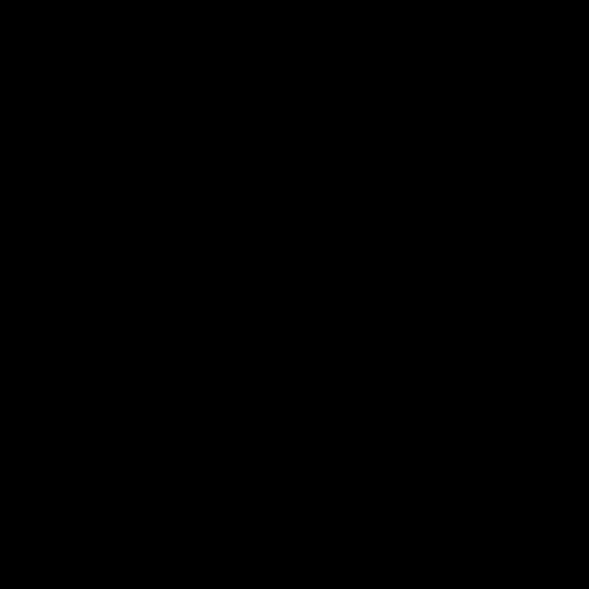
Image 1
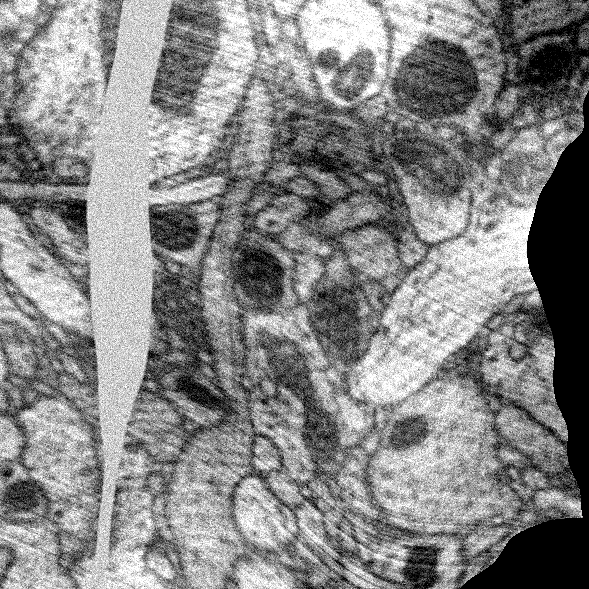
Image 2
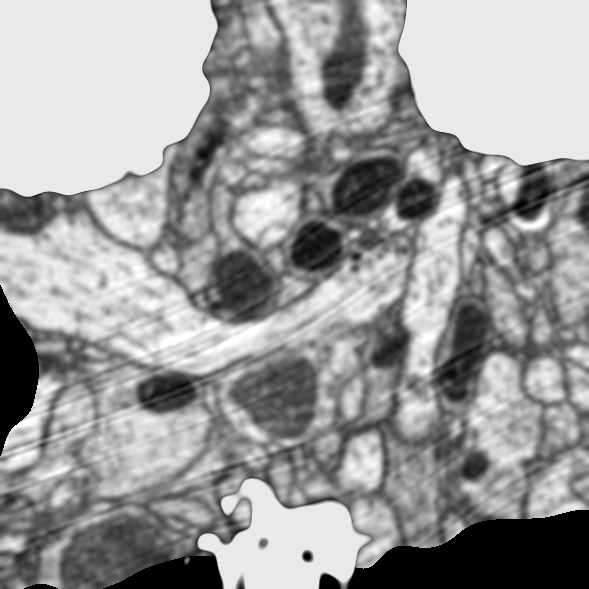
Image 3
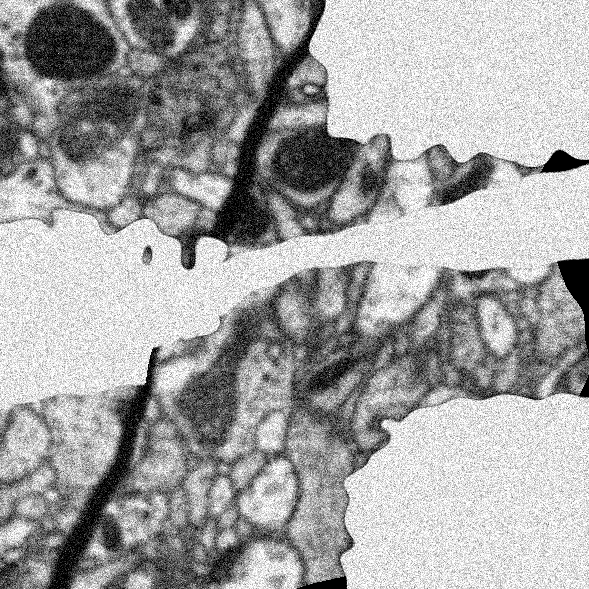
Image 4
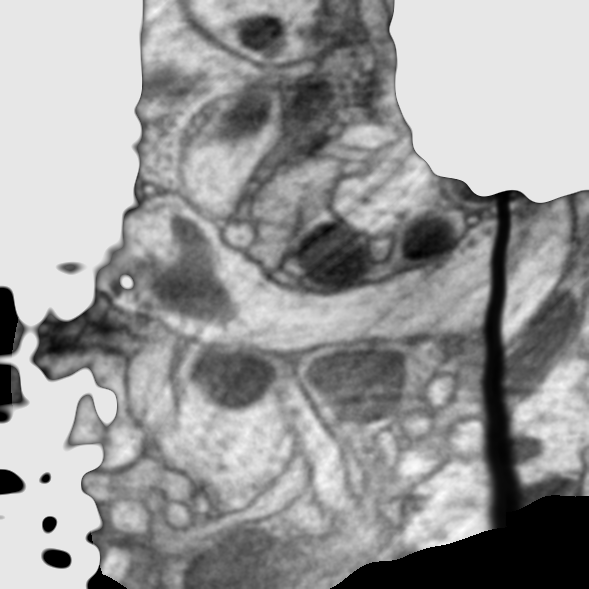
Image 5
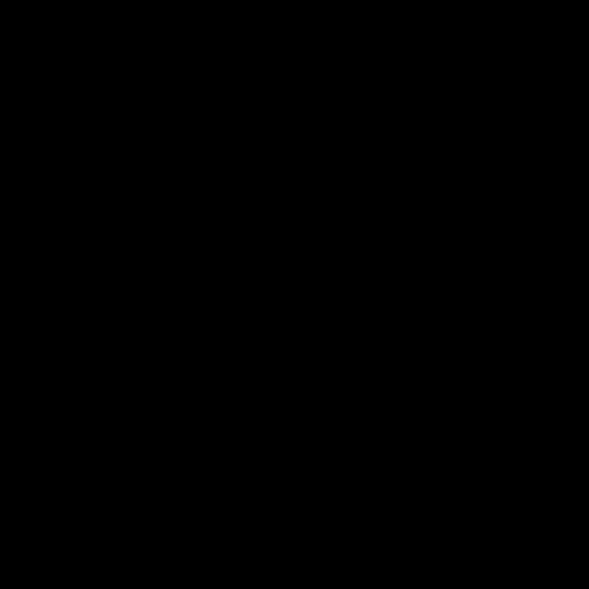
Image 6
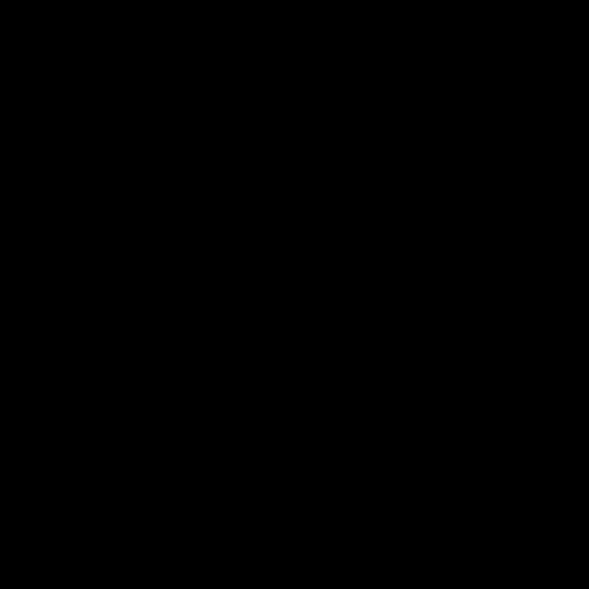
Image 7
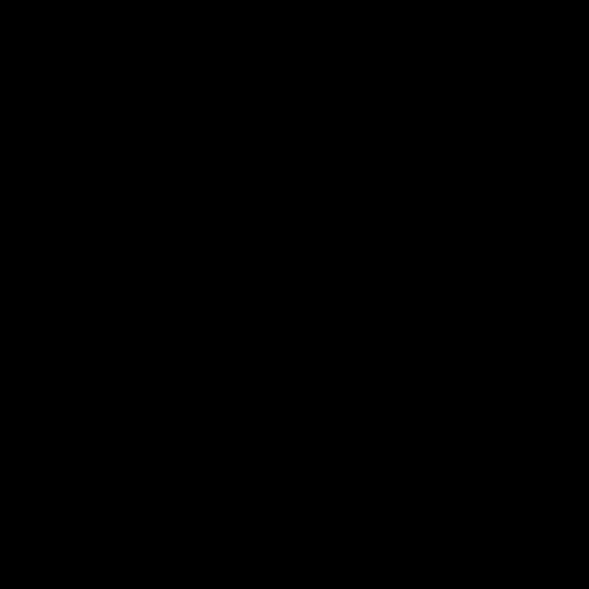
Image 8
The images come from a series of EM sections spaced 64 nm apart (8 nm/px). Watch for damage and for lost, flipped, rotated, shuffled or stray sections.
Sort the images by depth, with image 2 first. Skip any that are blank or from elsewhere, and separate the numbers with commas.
2, 4, 3, 5

